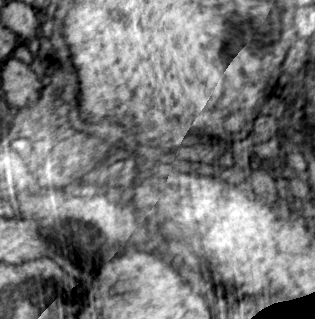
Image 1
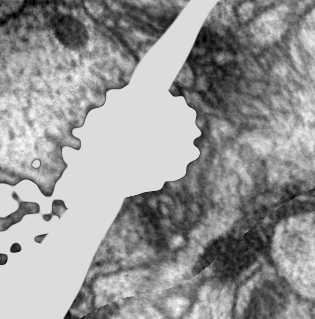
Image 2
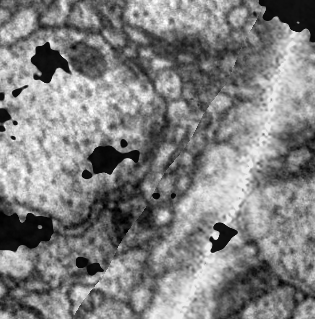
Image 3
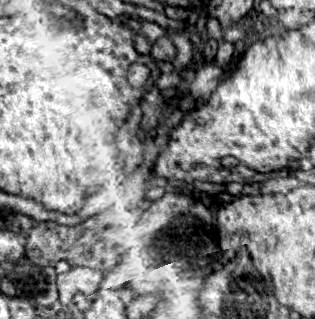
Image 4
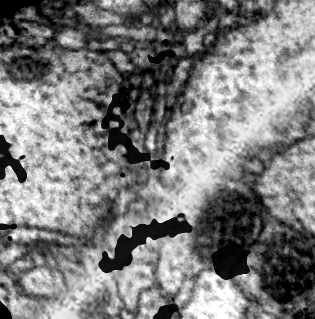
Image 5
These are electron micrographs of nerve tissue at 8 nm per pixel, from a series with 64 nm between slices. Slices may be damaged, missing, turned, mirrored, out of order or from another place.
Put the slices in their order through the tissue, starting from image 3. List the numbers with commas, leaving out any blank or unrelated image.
3, 2, 1, 4, 5

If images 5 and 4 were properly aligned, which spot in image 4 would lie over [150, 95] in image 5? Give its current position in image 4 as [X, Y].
[163, 90]

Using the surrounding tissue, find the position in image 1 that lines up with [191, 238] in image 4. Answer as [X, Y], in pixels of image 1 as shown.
[83, 253]

